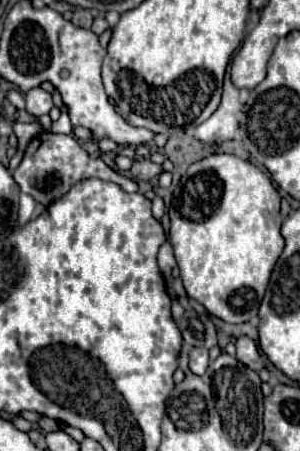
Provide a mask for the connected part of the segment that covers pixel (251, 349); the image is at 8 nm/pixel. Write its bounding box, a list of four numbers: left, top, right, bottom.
[235,336,263,372]

